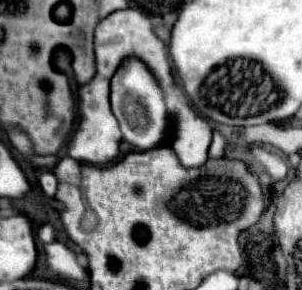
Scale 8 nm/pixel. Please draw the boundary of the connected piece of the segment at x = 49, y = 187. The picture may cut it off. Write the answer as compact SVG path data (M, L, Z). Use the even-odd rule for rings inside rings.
M42 172L40 174L40 188L42 188L42 192L46 194L46 196L54 196L54 192L56 192L56 184L58 184L58 180L56 180L56 176L52 174L52 172Z

